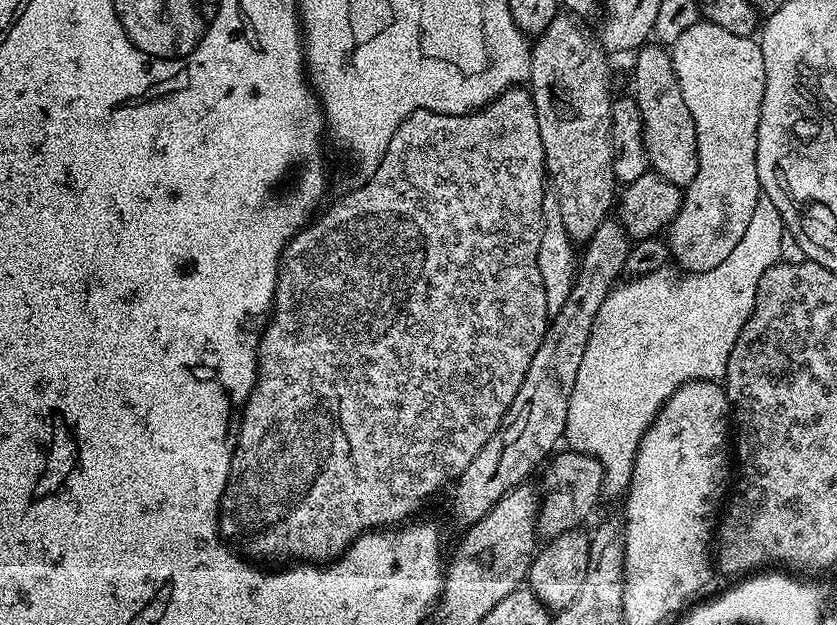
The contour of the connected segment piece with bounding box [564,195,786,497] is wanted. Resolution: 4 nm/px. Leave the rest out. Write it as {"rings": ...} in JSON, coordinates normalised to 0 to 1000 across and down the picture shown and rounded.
{"rings":[[[909,312],[901,330],[901,349],[896,349],[896,362],[891,362],[891,374],[886,374],[886,387],[882,387],[876,403],[859,426],[853,426],[853,432],[814,438],[802,435],[803,429],[797,426],[751,446],[751,454],[737,453],[724,483],[719,483],[719,496],[714,496],[705,528],[705,547],[700,547],[700,566],[695,566],[695,581],[691,586],[686,630],[681,630],[674,704],[682,722],[705,726],[719,739],[723,795],[740,795],[749,786],[762,714],[805,624],[827,608],[864,610],[872,579],[872,560],[877,560],[877,547],[882,547],[882,534],[886,534],[886,522],[891,522],[901,496],[906,451],[910,451],[910,438],[915,438],[920,426],[933,421],[938,370],[930,330],[925,330],[918,314]]]}

